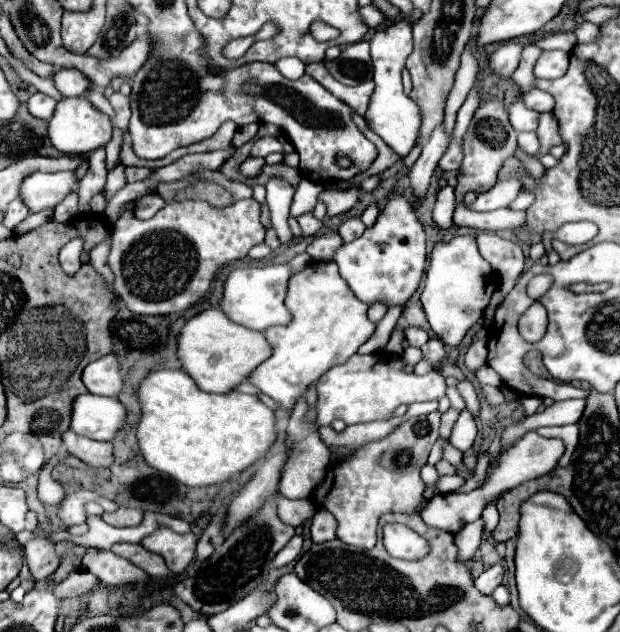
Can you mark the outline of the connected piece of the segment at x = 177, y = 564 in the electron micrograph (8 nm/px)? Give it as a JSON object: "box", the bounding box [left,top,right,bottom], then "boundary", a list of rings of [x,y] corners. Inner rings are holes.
{"box":[141,528,197,574],"boundary":[[[159,528],[157,532],[149,534],[141,540],[141,546],[145,546],[151,552],[157,552],[165,558],[167,568],[175,574],[183,572],[187,564],[193,560],[197,538],[195,534],[177,534],[167,528]]]}

